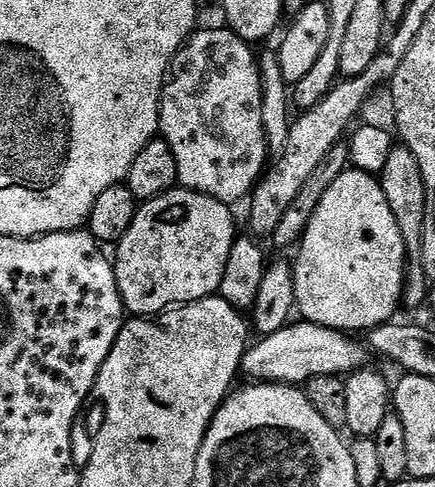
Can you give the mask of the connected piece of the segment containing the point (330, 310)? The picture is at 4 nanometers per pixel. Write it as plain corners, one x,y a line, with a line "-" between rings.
348,169
340,177
336,177
336,181
332,181
332,186
324,193
320,205
316,205
316,213
312,213
306,231
297,244
297,251
298,260
293,260
292,263
294,288
296,289
296,311
305,322
324,325
347,333
359,333
358,331
367,333
373,330
374,327
384,326
385,323
391,322
397,316
394,314
403,306
402,291
405,289
407,267
405,243
401,237
401,231
396,219
392,215
391,206
388,205
388,198
384,195
384,189
381,188
379,180
375,176
357,169

